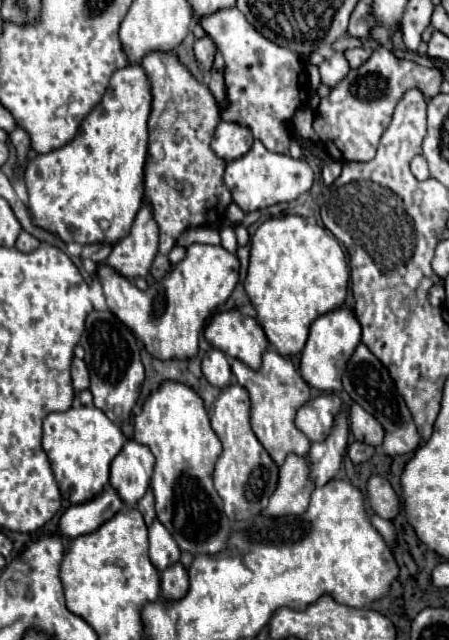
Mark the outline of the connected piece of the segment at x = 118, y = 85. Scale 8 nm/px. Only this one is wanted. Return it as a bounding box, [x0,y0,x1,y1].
[24,66,150,246]

